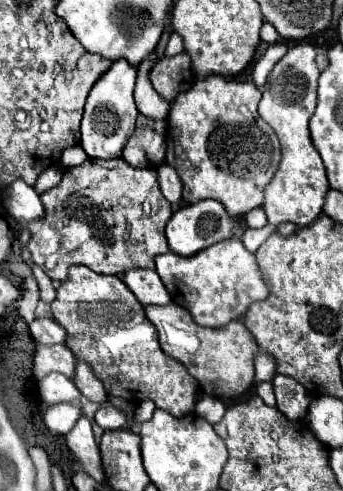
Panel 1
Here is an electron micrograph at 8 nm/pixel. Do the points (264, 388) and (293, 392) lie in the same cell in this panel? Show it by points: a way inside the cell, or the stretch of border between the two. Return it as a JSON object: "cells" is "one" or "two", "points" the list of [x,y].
{"cells":"two","points":[[271,382],[274,387],[276,407]]}

